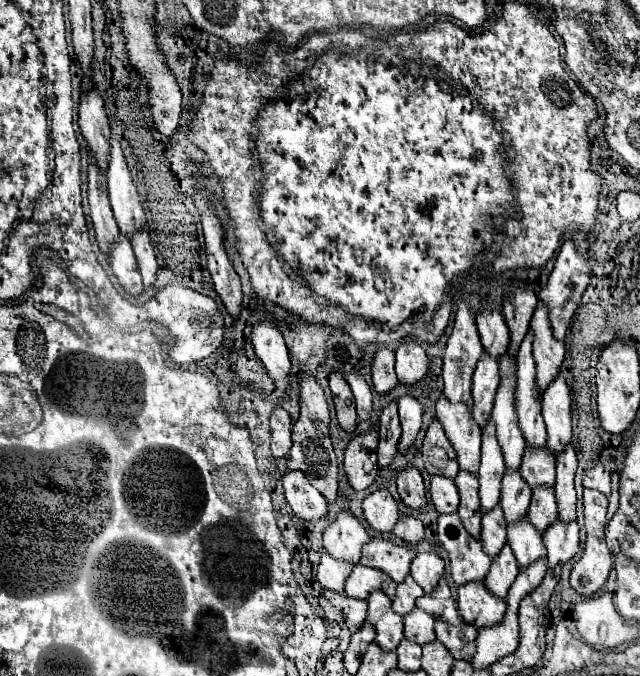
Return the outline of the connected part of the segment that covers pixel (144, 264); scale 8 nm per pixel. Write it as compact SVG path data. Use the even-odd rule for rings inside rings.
M142 228L140 232L136 232L132 236L132 246L134 246L134 254L136 254L136 260L138 260L138 268L140 268L144 286L150 288L156 282L158 264L156 264L156 256L154 256L154 248L152 248L152 242L150 242L148 228Z

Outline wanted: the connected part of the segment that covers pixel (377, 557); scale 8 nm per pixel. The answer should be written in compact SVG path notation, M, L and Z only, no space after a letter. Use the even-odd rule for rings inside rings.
M374 536L368 540L368 544L364 544L360 564L378 568L386 572L394 582L402 582L410 572L410 564L414 556L416 556L416 550L408 546L398 546L390 540Z

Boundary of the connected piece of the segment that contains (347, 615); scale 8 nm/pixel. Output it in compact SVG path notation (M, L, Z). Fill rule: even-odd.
M324 590L324 596L344 614L344 622L350 628L350 632L358 630L360 624L366 620L366 600L356 600L346 596L344 592L332 590Z

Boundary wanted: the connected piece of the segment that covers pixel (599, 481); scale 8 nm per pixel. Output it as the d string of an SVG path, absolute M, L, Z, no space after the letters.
M596 464L592 470L586 472L584 488L594 488L604 496L610 496L610 470L604 464Z

